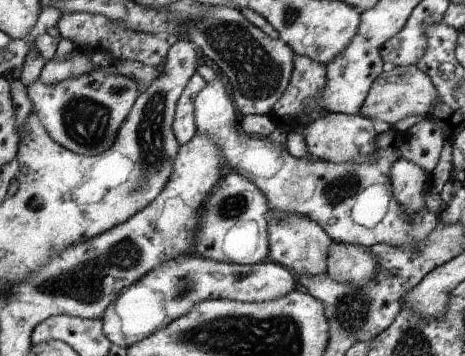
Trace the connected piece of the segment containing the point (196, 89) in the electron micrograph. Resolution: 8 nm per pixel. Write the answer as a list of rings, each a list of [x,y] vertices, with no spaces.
[[[198,73],[191,78],[182,97],[177,100],[177,110],[174,122],[174,132],[181,145],[187,144],[197,132],[197,122],[195,120],[195,100],[197,95],[205,90],[207,82]]]

